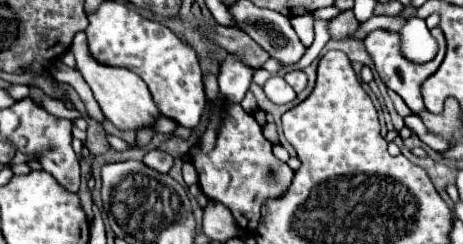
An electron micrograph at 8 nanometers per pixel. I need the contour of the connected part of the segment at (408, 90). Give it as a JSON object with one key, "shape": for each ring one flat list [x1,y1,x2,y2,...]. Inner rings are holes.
{"shape":[[436,26,436,28,430,30,430,34,432,34,434,40,438,42,438,54,436,54,436,58,432,58,430,62,426,62,426,64,422,64,422,66,414,66,414,62,406,62,406,58,402,58,402,50,398,50,398,32,390,32,390,30,378,28,378,30,372,30,372,32,364,38,366,50,368,50,370,56,372,56,372,60,374,60,374,64,376,64,376,70,378,70,378,74,380,74,380,78,382,78,382,82,384,82,390,90,394,90,396,94,400,94,402,100,408,104,408,108,410,108,414,114,418,114,418,112,422,112,422,110,426,108,424,102,422,102,420,84,422,84,430,74,434,74,434,72,438,70,440,62,444,60,444,52,446,52,446,38,444,38,442,30]]}

